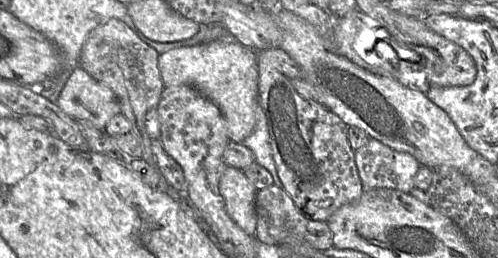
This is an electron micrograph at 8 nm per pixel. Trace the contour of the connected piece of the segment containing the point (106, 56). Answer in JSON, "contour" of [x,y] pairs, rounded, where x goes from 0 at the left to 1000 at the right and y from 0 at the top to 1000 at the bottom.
{"contour":[[[225,70],[209,93],[197,97],[175,140],[165,182],[159,252],[189,306],[217,333],[233,368],[247,446],[263,481],[263,516],[283,558],[285,612],[295,632],[311,643],[311,612],[305,593],[305,539],[299,531],[291,465],[303,422],[313,422],[323,384],[329,326],[317,260],[319,209],[311,190],[287,163],[247,81]]]}

